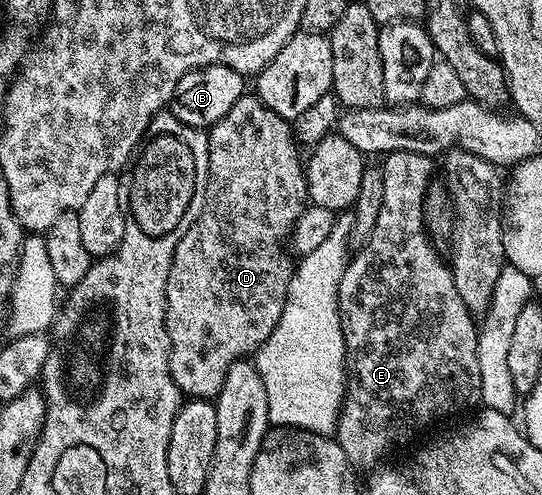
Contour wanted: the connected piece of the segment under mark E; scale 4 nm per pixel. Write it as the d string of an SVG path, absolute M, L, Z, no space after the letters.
M398 151L387 154L383 158L382 168L382 211L378 211L378 219L374 223L374 231L370 239L359 250L360 253L351 258L342 275L340 284L340 322L344 332L344 351L348 362L348 387L344 391L344 406L340 409L340 418L336 424L334 439L346 451L346 459L353 463L360 461L380 461L392 449L395 441L403 439L407 433L420 429L424 421L431 419L435 413L452 413L455 409L468 409L471 405L479 406L480 392L484 389L485 370L478 363L478 321L458 295L458 287L454 287L452 271L447 260L436 254L437 246L424 223L424 196L427 195L432 177L433 158L426 153L414 151Z

